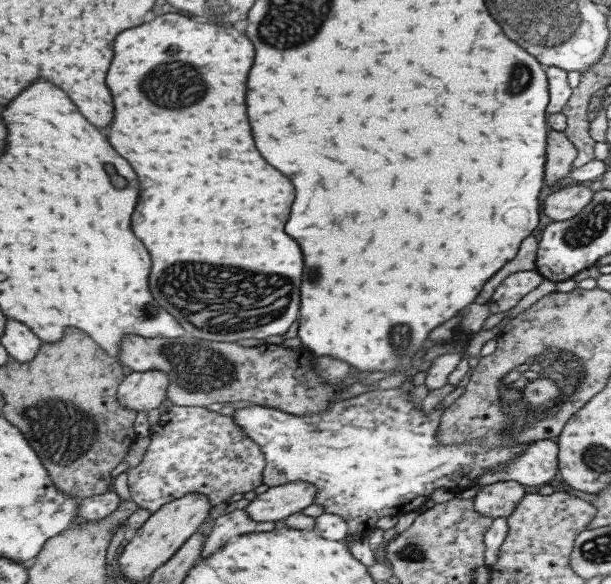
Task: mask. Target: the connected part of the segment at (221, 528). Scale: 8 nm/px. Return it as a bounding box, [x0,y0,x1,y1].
[201,509,275,557]

